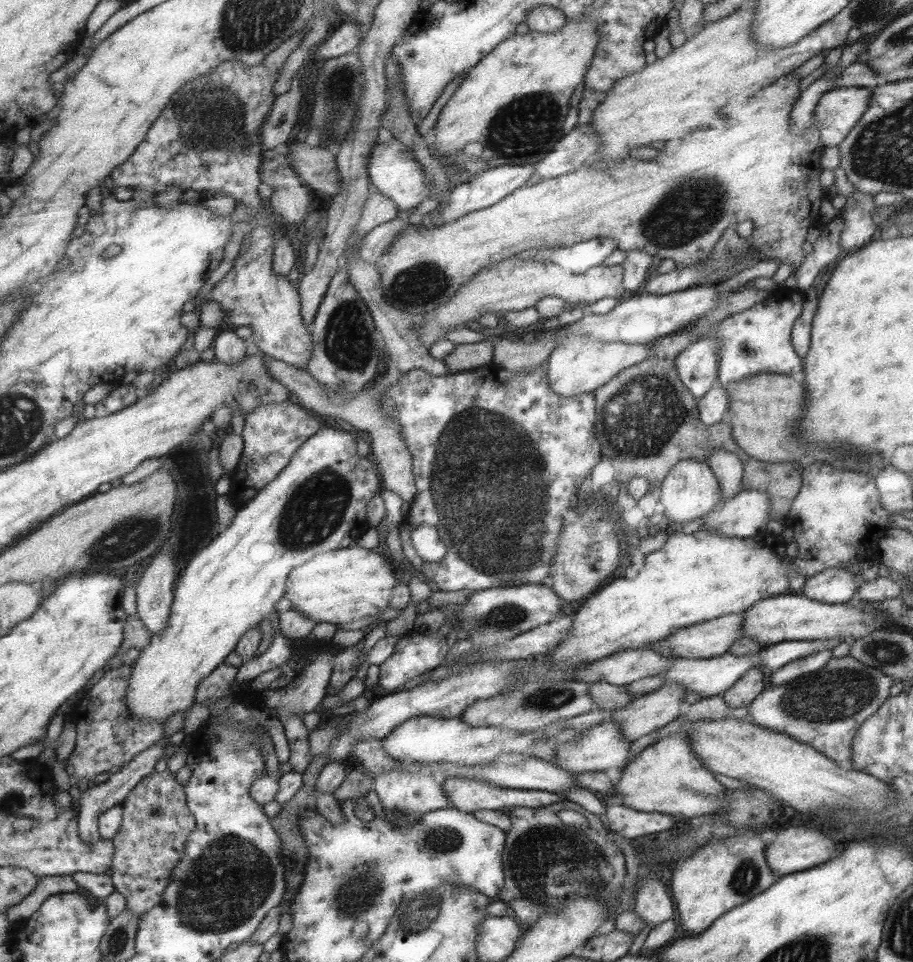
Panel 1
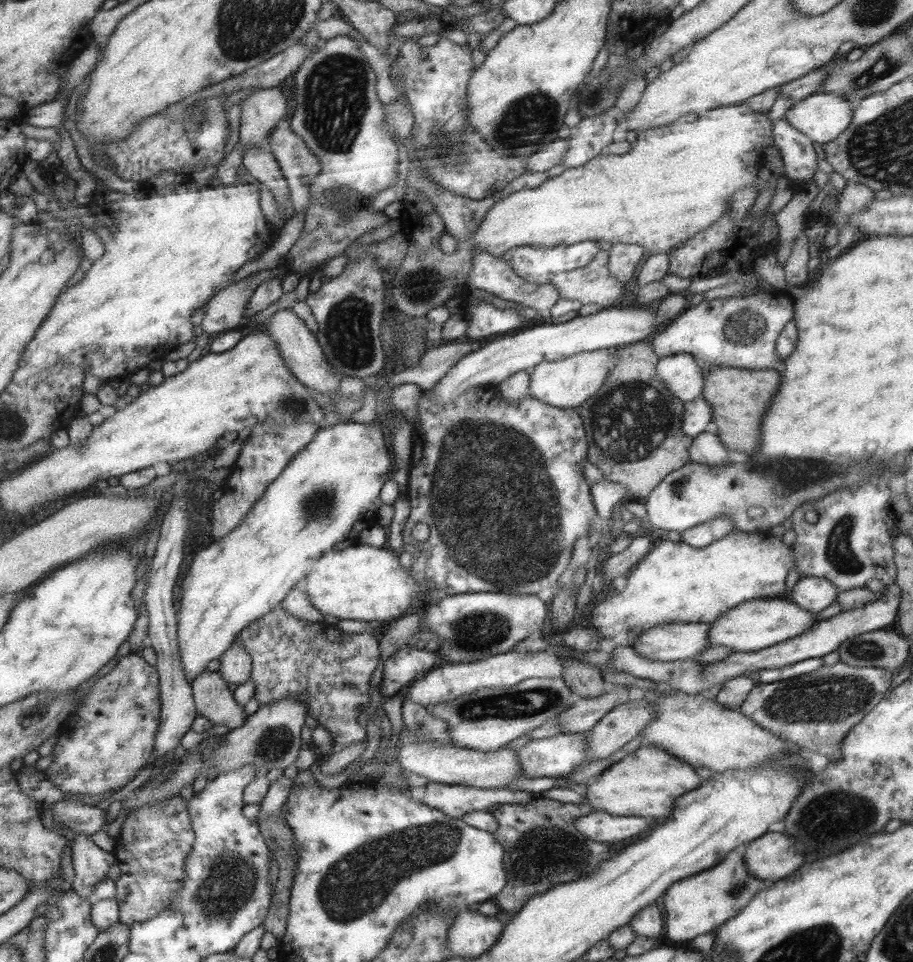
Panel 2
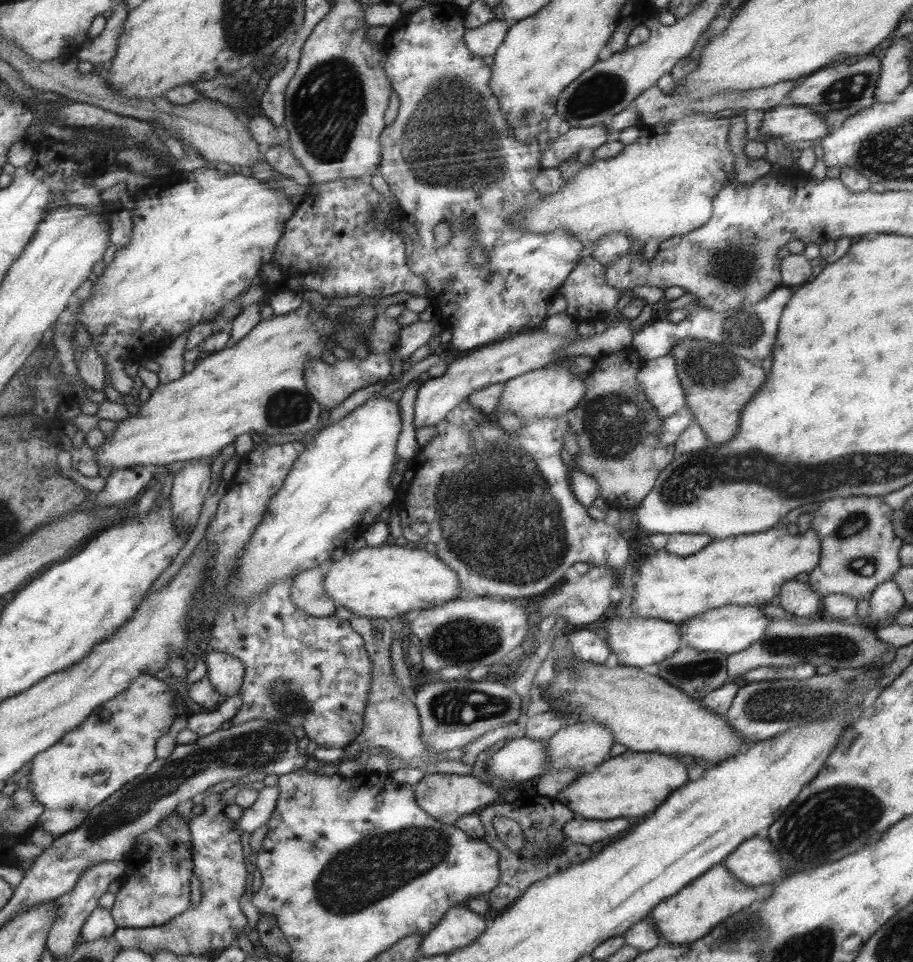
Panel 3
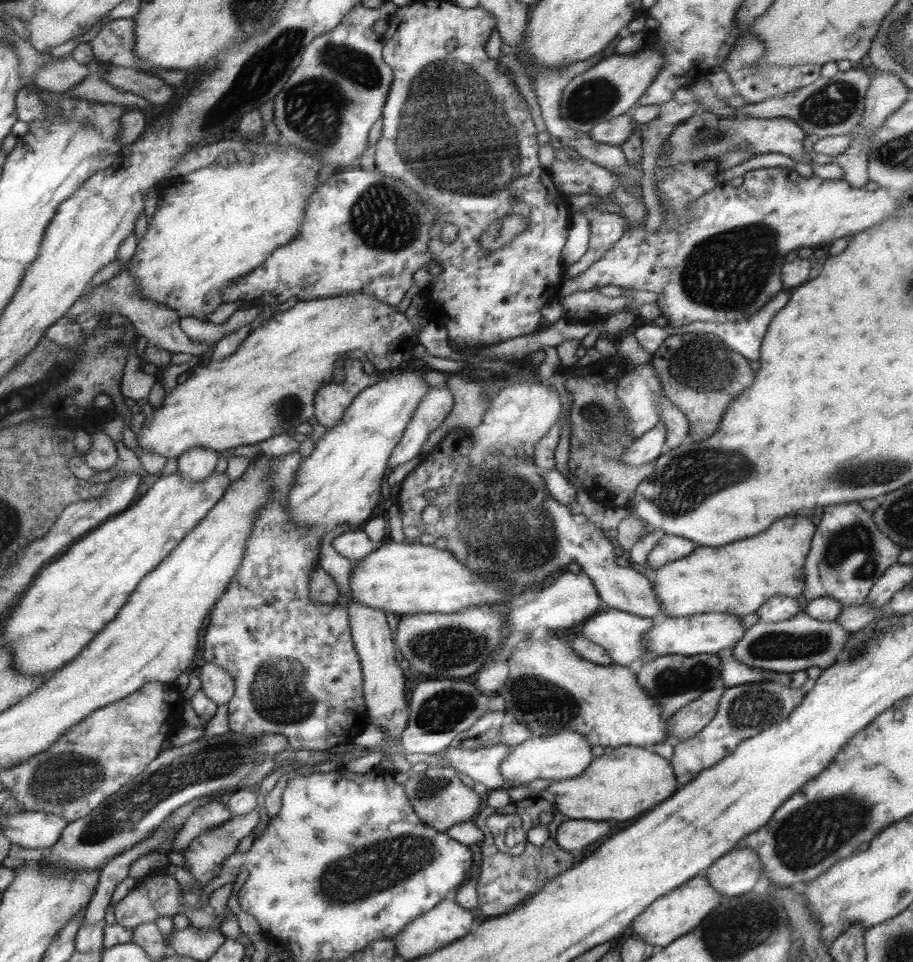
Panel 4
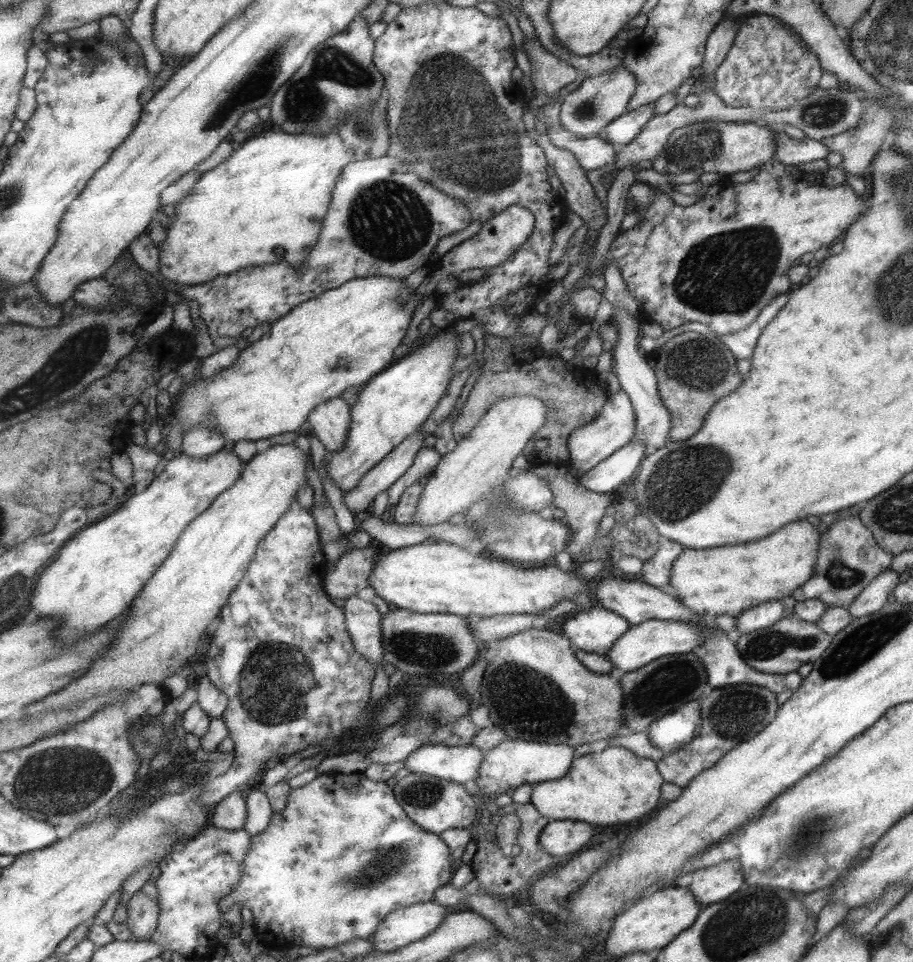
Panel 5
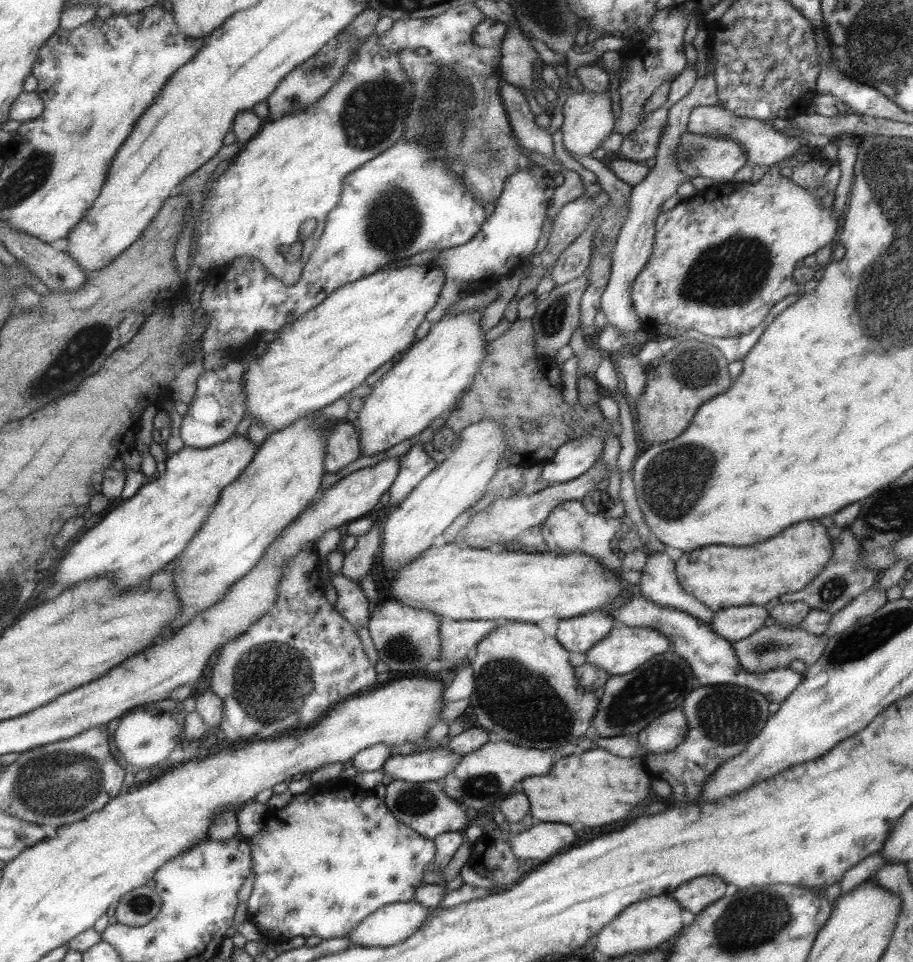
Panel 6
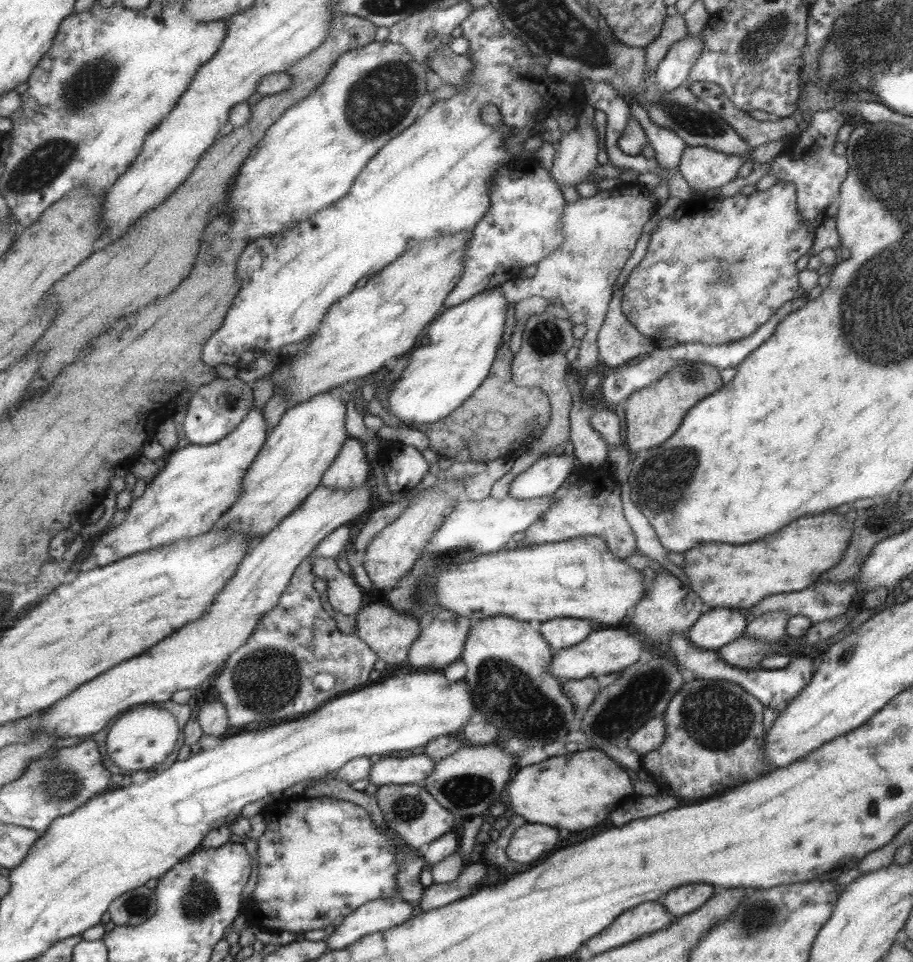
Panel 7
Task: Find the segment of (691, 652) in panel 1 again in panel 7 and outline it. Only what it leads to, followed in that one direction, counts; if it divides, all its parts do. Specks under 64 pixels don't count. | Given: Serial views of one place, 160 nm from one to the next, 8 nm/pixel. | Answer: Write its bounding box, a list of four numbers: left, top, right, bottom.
[539,618,597,652]

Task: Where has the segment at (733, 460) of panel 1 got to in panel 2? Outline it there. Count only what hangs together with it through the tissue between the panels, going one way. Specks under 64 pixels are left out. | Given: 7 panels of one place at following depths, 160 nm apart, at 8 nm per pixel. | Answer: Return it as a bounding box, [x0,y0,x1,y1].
[687,428,731,465]

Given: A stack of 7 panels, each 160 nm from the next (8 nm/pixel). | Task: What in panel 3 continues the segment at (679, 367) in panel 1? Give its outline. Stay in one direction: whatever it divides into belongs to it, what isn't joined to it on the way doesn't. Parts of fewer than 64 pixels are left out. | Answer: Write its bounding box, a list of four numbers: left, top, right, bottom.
[636,354,685,418]

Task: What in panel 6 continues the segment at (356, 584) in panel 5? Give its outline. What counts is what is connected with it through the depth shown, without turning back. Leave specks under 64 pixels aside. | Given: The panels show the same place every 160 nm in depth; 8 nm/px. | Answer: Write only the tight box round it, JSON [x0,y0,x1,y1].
[341,518,382,584]

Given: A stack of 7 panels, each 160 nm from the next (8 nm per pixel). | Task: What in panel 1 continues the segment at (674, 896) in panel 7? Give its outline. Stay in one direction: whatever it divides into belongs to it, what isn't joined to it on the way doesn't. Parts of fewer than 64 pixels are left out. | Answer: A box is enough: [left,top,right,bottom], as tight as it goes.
[764,828,835,876]

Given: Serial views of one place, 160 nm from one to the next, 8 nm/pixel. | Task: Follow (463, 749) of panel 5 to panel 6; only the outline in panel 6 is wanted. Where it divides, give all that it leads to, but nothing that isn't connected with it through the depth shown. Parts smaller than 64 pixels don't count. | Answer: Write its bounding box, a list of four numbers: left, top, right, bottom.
[382,745,462,782]

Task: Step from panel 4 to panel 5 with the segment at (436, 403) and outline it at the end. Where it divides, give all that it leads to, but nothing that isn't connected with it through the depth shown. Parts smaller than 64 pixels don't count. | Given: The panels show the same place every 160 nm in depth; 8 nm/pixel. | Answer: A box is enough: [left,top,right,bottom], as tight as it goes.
[343,428,423,513]

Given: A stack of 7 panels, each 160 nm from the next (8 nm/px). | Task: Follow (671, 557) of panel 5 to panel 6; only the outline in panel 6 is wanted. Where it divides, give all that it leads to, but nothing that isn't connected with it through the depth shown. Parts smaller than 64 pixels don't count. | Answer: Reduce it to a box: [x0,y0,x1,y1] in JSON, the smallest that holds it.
[640,553,714,624]

